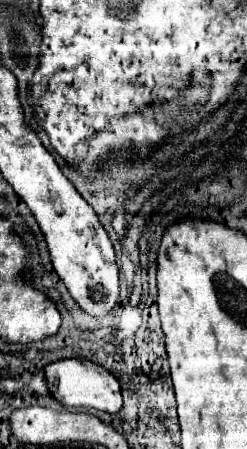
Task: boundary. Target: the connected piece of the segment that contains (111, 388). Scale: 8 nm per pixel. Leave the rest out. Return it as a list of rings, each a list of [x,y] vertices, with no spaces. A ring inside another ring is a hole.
[[[58,360],[44,368],[48,388],[52,396],[70,408],[94,408],[108,414],[116,414],[122,408],[122,392],[120,382],[114,374],[110,374],[100,364],[88,362],[88,360]]]

